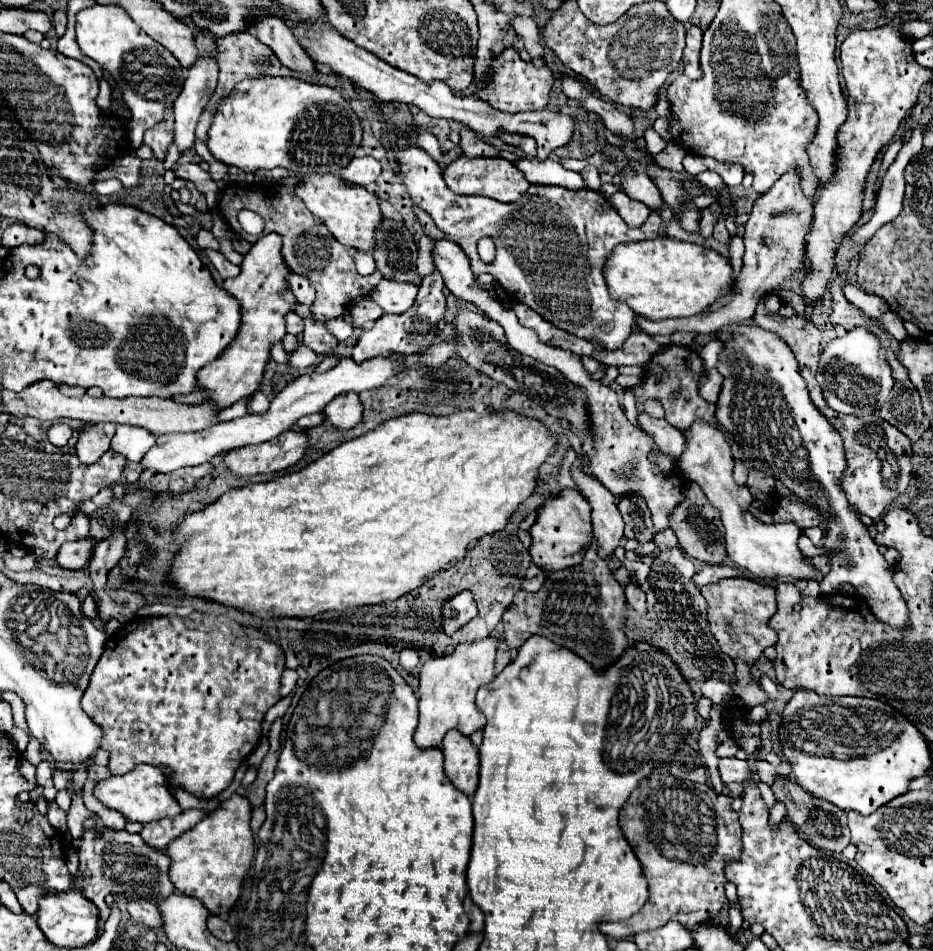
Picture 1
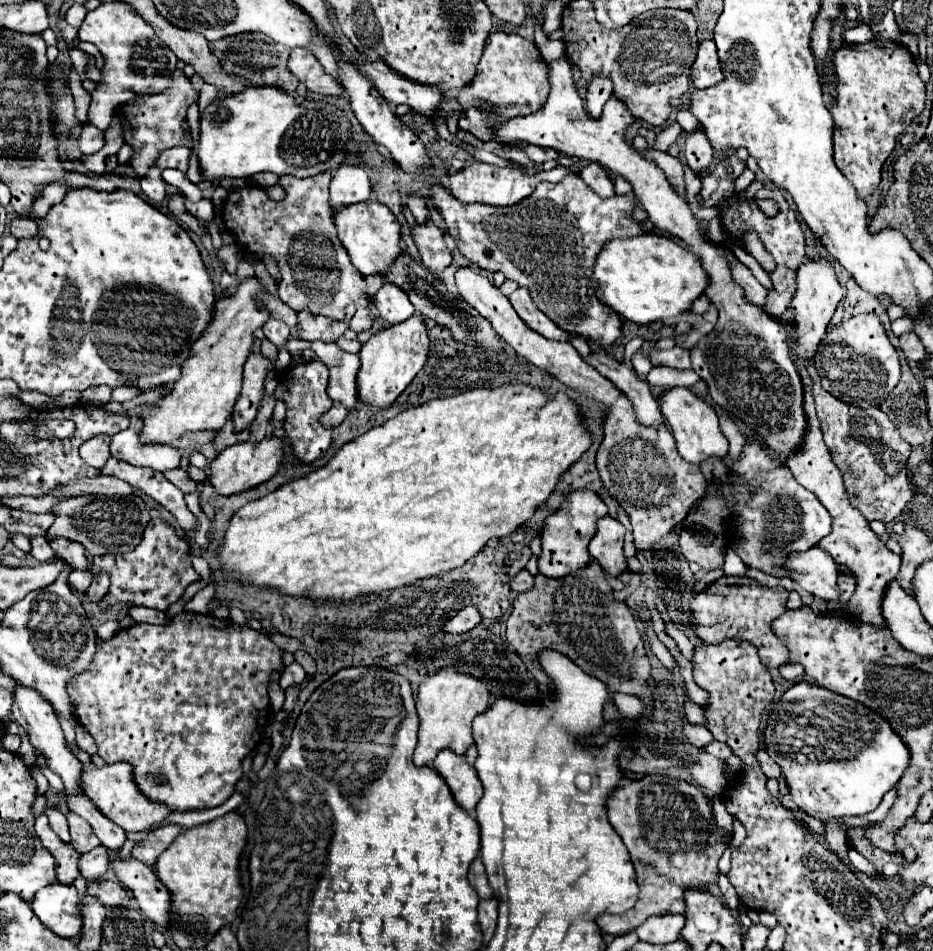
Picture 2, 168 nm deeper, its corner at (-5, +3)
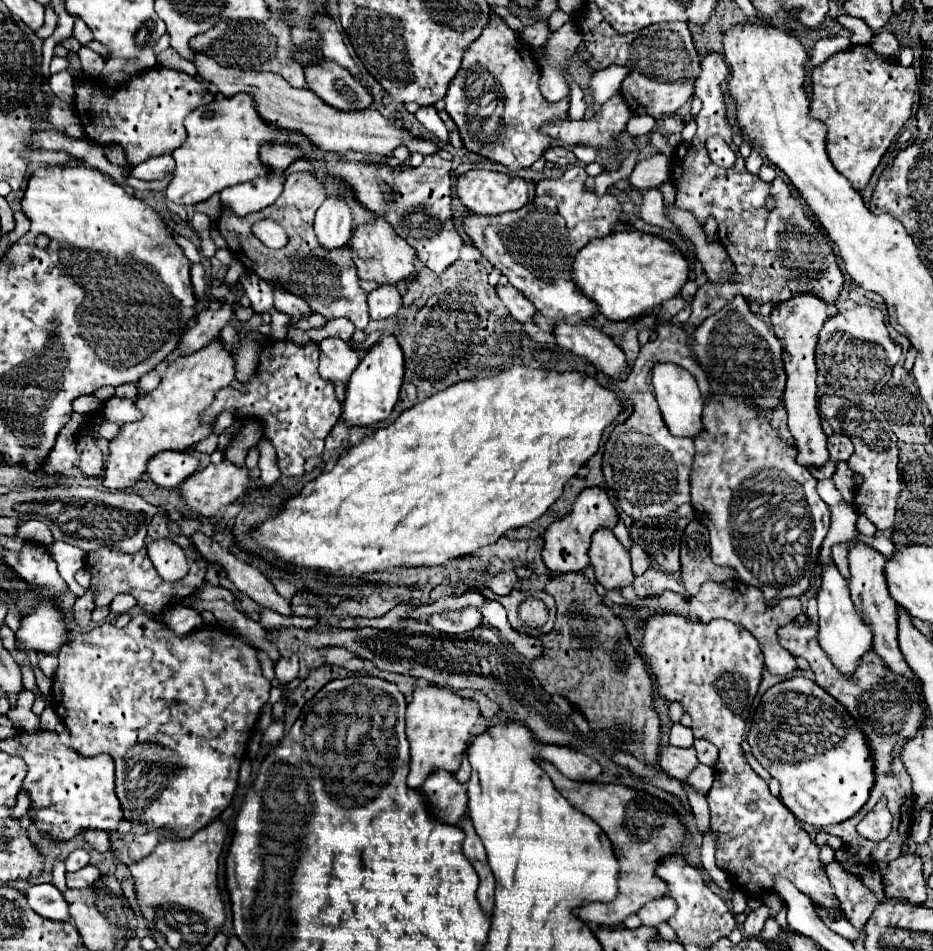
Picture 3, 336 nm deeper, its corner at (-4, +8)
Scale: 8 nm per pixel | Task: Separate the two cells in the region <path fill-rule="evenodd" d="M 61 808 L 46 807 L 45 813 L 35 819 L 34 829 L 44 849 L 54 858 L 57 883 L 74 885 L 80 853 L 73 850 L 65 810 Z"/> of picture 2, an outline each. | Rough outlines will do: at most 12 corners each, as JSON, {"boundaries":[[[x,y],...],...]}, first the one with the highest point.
{"boundaries":[[[62,806],[46,807],[50,827],[64,842],[71,843]],[[46,813],[34,829],[55,861],[57,883],[74,885],[80,853],[64,844]]]}

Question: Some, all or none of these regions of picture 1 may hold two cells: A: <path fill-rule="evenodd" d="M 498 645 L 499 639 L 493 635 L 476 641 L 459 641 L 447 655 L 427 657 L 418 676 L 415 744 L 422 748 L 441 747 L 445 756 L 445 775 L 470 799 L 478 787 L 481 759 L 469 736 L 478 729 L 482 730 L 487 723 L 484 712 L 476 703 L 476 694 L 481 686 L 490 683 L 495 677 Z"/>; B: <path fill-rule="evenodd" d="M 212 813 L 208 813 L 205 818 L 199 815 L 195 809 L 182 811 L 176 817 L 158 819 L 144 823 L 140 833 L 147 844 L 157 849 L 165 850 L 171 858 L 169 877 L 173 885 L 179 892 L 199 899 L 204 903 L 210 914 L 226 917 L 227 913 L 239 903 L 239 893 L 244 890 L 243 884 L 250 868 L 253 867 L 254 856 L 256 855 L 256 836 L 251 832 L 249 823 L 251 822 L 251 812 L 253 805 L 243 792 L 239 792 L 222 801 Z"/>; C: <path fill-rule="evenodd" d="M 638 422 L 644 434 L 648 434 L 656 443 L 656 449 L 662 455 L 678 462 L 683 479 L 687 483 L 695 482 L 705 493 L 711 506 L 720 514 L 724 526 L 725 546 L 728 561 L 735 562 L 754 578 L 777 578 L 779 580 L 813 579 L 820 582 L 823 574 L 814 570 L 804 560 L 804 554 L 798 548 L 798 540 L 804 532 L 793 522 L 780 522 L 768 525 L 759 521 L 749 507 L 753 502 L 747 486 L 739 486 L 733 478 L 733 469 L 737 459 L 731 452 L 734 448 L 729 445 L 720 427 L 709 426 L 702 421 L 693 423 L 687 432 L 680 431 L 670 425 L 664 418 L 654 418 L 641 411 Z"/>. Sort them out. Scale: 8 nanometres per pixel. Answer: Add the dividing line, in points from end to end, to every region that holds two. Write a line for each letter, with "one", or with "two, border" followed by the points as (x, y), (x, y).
A: two, border (468, 736), (457, 728), (453, 728), (441, 740), (441, 746)
B: two, border (202, 819), (179, 834), (163, 849)
C: two, border (685, 432), (685, 448), (678, 461)

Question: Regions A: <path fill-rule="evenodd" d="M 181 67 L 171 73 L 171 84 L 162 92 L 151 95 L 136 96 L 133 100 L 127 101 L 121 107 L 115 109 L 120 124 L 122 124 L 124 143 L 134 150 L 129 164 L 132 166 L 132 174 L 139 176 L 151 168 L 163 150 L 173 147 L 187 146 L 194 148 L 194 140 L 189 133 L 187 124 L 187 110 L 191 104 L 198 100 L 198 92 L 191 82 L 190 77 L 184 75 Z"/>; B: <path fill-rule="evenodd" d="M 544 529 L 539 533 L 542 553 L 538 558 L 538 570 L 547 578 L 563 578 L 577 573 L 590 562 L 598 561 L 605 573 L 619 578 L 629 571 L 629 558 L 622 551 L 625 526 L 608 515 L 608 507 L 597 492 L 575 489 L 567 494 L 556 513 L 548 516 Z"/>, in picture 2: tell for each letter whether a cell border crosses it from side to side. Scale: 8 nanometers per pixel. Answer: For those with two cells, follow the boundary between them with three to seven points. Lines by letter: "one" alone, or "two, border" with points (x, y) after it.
A: one
B: two, border (607, 515), (602, 516), (596, 522), (595, 534), (588, 544), (588, 556), (590, 559)

